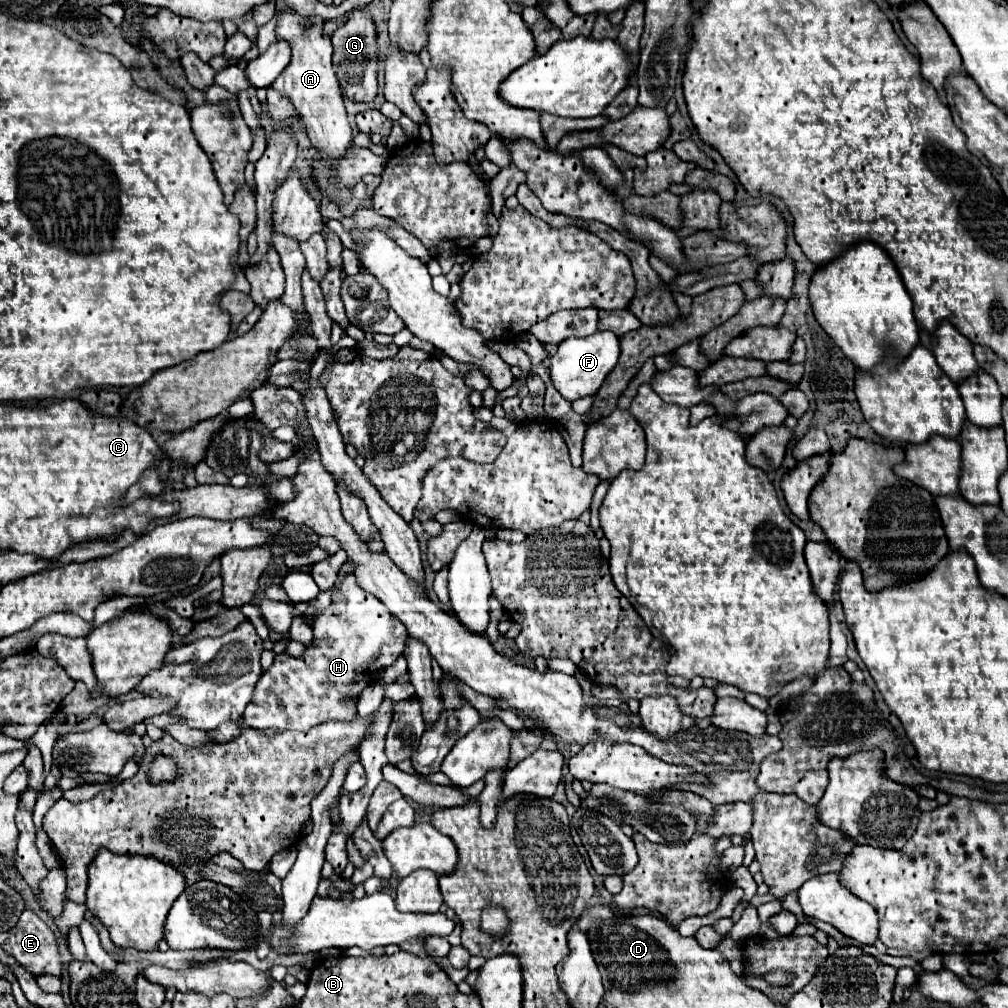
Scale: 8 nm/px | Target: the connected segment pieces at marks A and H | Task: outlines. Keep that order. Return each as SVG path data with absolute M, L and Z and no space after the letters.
M284 9L276 23L276 39L284 39L292 47L292 61L274 81L274 85L256 91L259 102L267 102L267 90L276 89L290 97L292 105L298 109L302 125L308 131L312 145L328 159L338 159L352 141L352 129L346 117L342 91L338 79L332 69L332 43L330 37L324 35L324 19L322 17L300 17L292 9Z
M352 573L340 579L340 587L332 595L332 605L324 611L316 611L312 631L314 639L300 657L292 657L288 653L276 655L274 665L258 679L252 701L250 705L246 705L246 711L242 715L242 721L248 727L308 731L324 721L354 721L360 691L378 677L370 673L380 673L382 669L390 667L404 653L404 643L408 639L404 623L390 611L386 611L386 605L382 605L382 601L356 585L356 577Z

